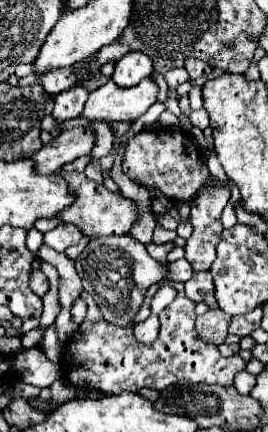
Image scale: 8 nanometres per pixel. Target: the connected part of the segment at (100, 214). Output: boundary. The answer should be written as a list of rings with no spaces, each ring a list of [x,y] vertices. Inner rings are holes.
[[[61,172],[63,178],[69,184],[69,192],[75,194],[75,204],[65,208],[65,212],[59,214],[63,222],[75,224],[85,236],[99,238],[99,236],[113,236],[113,234],[129,234],[133,224],[139,220],[137,216],[137,204],[133,200],[127,200],[119,192],[109,192],[103,184],[97,184],[89,180],[85,174],[79,172]]]

